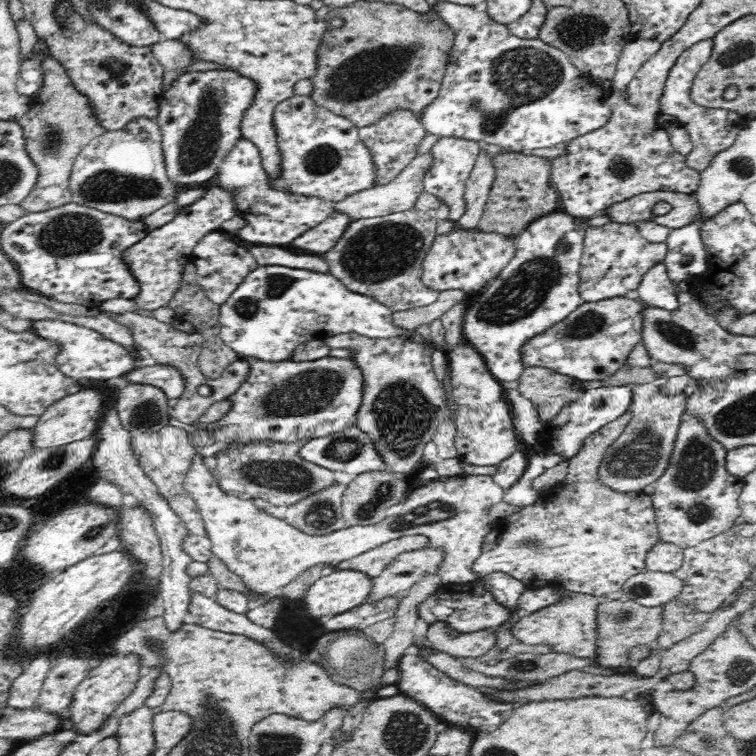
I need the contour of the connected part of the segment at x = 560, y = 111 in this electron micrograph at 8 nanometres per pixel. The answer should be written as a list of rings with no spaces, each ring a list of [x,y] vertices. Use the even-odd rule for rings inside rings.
[[[444,2],[437,3],[434,6],[436,11],[438,11],[438,15],[440,15],[440,19],[452,27],[452,31],[454,31],[454,46],[452,46],[452,52],[450,52],[449,62],[445,68],[445,78],[442,81],[438,96],[428,106],[423,108],[419,118],[420,124],[425,128],[427,134],[446,138],[460,138],[476,141],[477,143],[482,140],[485,143],[494,144],[494,146],[501,146],[506,150],[524,152],[525,150],[536,150],[536,148],[560,146],[564,142],[588,135],[590,132],[602,128],[608,122],[612,112],[611,106],[608,104],[608,92],[602,91],[602,87],[598,88],[598,85],[588,77],[588,74],[583,74],[579,71],[571,63],[570,57],[562,50],[550,46],[539,38],[521,39],[518,36],[514,36],[508,30],[507,25],[493,21],[482,7],[474,8]]]

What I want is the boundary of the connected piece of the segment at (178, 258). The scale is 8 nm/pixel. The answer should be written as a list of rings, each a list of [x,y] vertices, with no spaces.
[[[212,186],[203,192],[200,200],[190,206],[182,207],[177,215],[167,224],[149,231],[142,240],[124,250],[124,261],[140,287],[138,296],[134,298],[138,308],[156,310],[160,306],[169,306],[170,300],[178,290],[185,266],[190,262],[192,250],[202,236],[219,231],[221,224],[234,218],[237,208],[234,204],[233,192],[219,186]]]

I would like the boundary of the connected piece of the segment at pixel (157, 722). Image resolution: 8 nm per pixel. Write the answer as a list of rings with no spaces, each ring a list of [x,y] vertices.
[[[161,711],[153,716],[152,729],[156,748],[172,750],[186,734],[190,734],[192,717],[180,711]]]

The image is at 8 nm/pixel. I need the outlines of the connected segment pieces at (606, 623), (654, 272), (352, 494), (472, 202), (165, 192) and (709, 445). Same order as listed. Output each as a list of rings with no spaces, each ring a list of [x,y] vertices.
[[[607,596],[598,599],[596,631],[597,654],[595,656],[598,665],[616,669],[617,672],[632,672],[633,663],[628,658],[628,650],[639,644],[654,644],[662,630],[663,607],[648,608],[638,604],[632,599],[622,601],[612,600]]]
[[[663,262],[655,264],[646,272],[646,274],[644,274],[644,276],[642,276],[642,282],[640,282],[640,286],[638,286],[635,294],[646,305],[650,305],[651,307],[673,311],[676,310],[679,305],[679,302],[677,301],[676,285],[668,276],[666,265]]]
[[[389,470],[366,472],[357,475],[344,490],[342,516],[346,520],[348,527],[378,524],[387,517],[386,510],[390,506],[394,506],[394,504],[398,504],[400,500],[406,498],[406,492],[408,492],[408,479],[400,480]]]
[[[481,150],[465,184],[466,210],[456,221],[459,228],[466,230],[477,228],[484,206],[488,202],[488,196],[490,196],[490,188],[494,184],[494,176],[492,159],[488,157],[486,151]]]
[[[138,117],[120,130],[106,132],[94,138],[78,153],[69,178],[71,200],[76,204],[122,216],[131,221],[142,221],[146,216],[154,214],[158,208],[174,202],[178,194],[177,184],[166,174],[160,127],[155,119]]]
[[[686,412],[678,428],[678,436],[674,442],[674,452],[670,456],[665,474],[653,483],[655,492],[652,496],[652,507],[656,515],[656,524],[662,542],[669,542],[688,548],[696,546],[703,540],[721,535],[740,521],[741,508],[739,496],[742,492],[742,479],[730,475],[725,467],[727,448],[714,440],[703,425],[700,417],[692,417]]]

